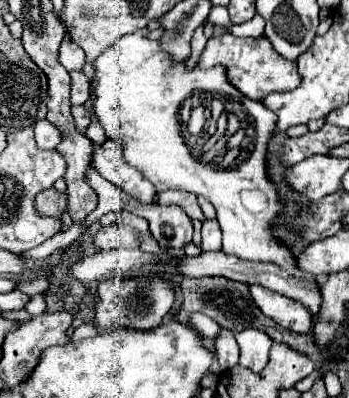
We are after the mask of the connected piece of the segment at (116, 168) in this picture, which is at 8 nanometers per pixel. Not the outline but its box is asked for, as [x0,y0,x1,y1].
[93,139,155,203]

